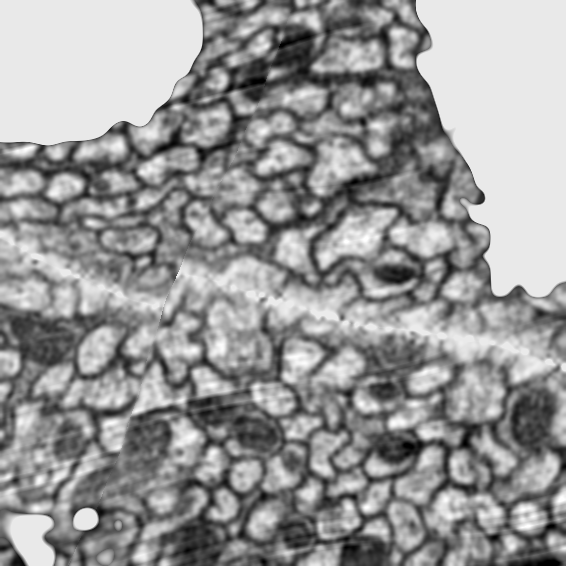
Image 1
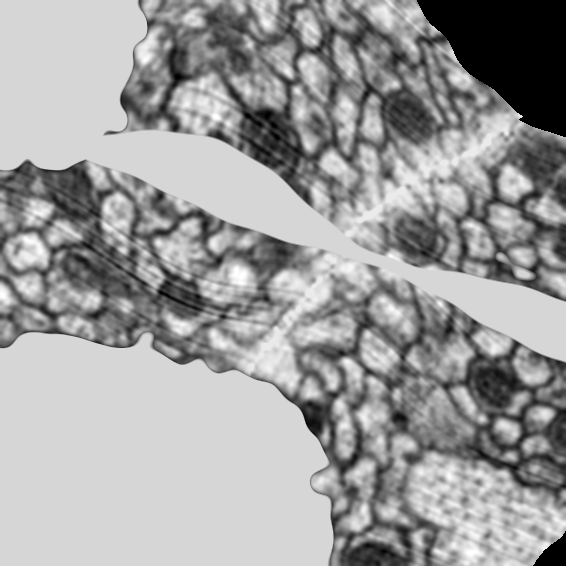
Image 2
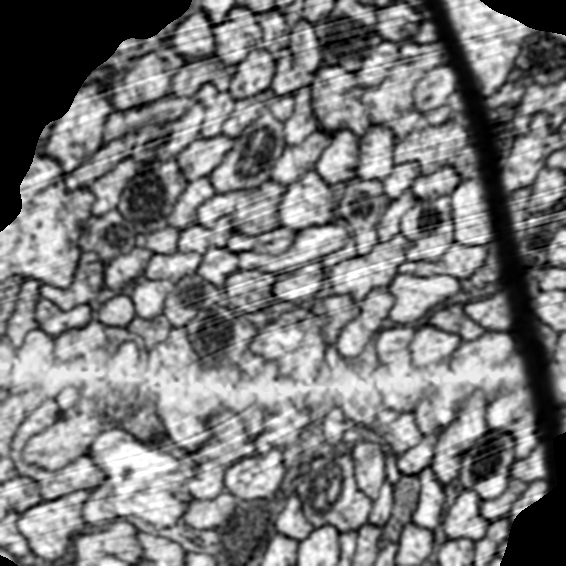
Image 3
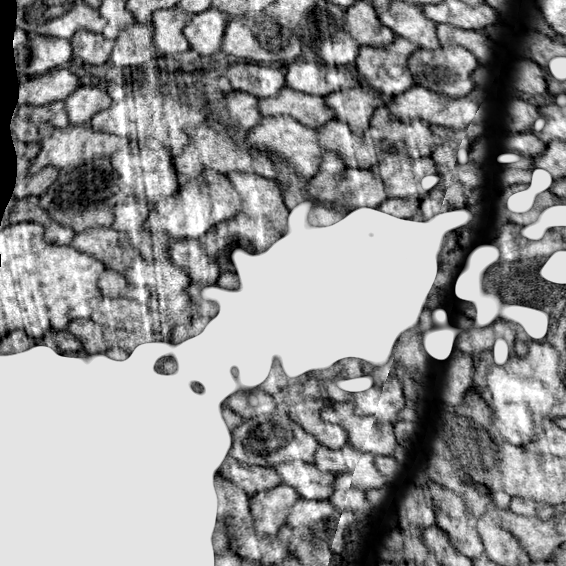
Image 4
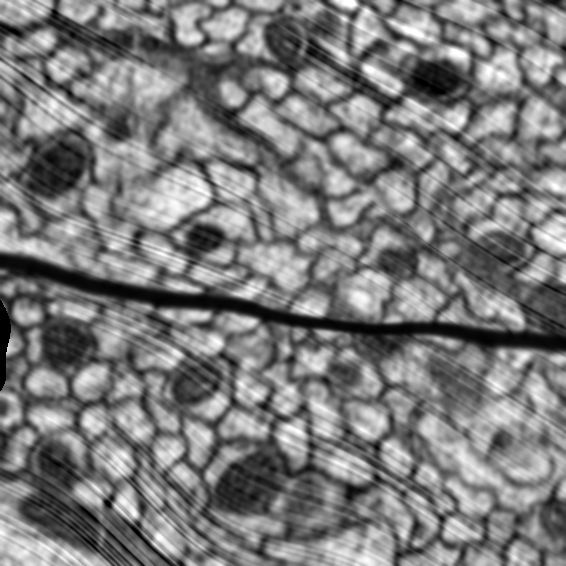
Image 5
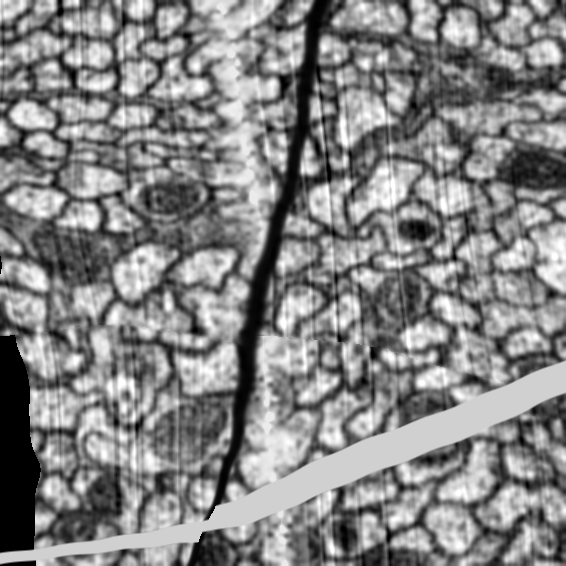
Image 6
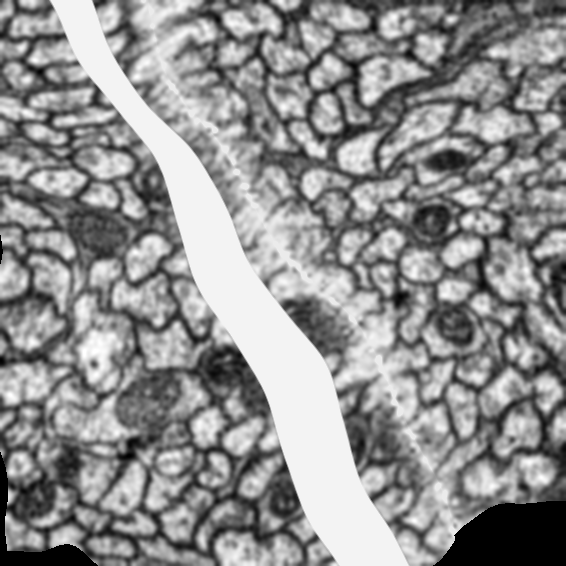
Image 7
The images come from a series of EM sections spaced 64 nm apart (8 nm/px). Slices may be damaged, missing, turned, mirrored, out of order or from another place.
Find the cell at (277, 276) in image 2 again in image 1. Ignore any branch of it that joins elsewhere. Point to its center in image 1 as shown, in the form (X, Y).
(301, 355)

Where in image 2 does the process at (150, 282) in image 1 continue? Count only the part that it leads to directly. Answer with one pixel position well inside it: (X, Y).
(117, 303)

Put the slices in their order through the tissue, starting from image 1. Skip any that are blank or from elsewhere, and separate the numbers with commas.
1, 6, 7, 4, 3, 5, 2

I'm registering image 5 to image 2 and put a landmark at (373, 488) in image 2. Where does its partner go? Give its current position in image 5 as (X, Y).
(99, 232)

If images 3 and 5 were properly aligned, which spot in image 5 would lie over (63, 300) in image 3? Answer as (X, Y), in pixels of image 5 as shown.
(406, 526)

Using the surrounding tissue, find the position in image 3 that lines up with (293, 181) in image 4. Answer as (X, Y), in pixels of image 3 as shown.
(464, 291)

